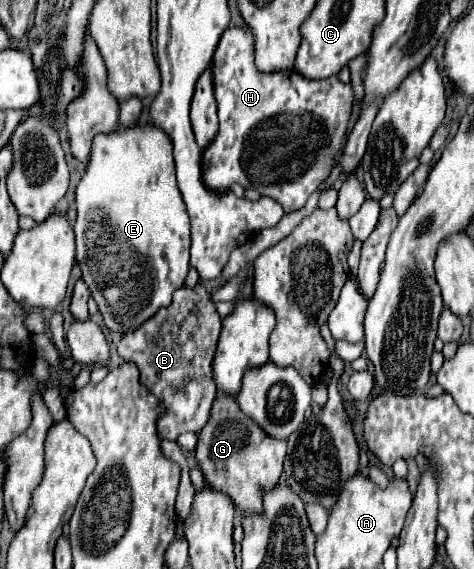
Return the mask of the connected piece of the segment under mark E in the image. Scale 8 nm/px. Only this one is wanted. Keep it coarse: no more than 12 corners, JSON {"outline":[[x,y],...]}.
{"outline":[[154,126],[96,136],[76,260],[112,332],[172,302],[190,218]]}

